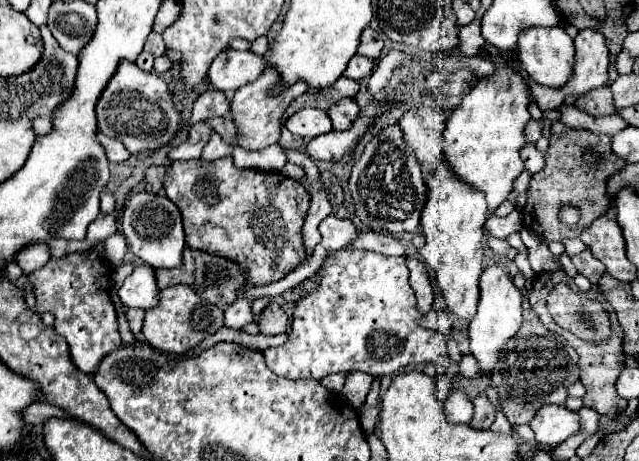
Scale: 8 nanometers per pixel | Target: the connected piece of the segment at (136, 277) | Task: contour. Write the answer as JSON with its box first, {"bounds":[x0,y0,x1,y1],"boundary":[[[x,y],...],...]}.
{"bounds":[119,265,159,309],"boundary":[[[139,265],[125,279],[119,289],[119,297],[127,307],[151,309],[159,303],[159,287],[155,279],[155,269],[149,265]]]}

